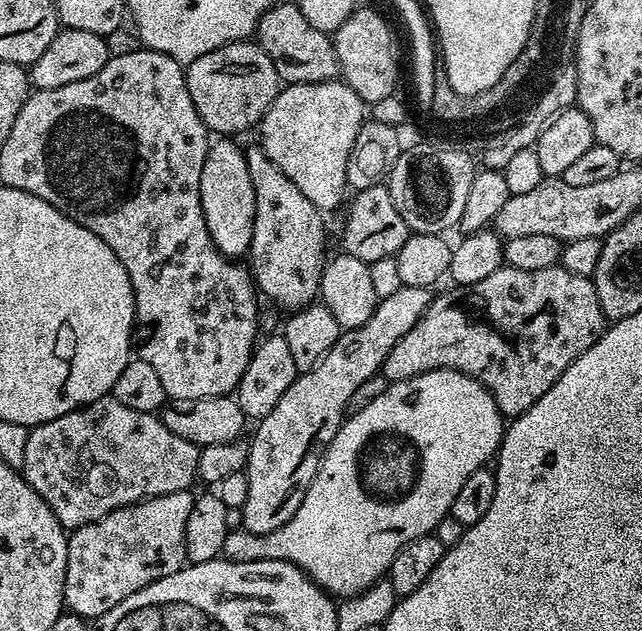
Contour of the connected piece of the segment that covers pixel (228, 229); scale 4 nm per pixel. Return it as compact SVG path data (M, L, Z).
M220 138L209 143L206 162L202 162L202 182L200 183L200 201L210 238L222 255L229 258L243 257L254 234L256 217L256 195L254 182L250 182L250 166L246 166L245 149L235 144L235 139Z

